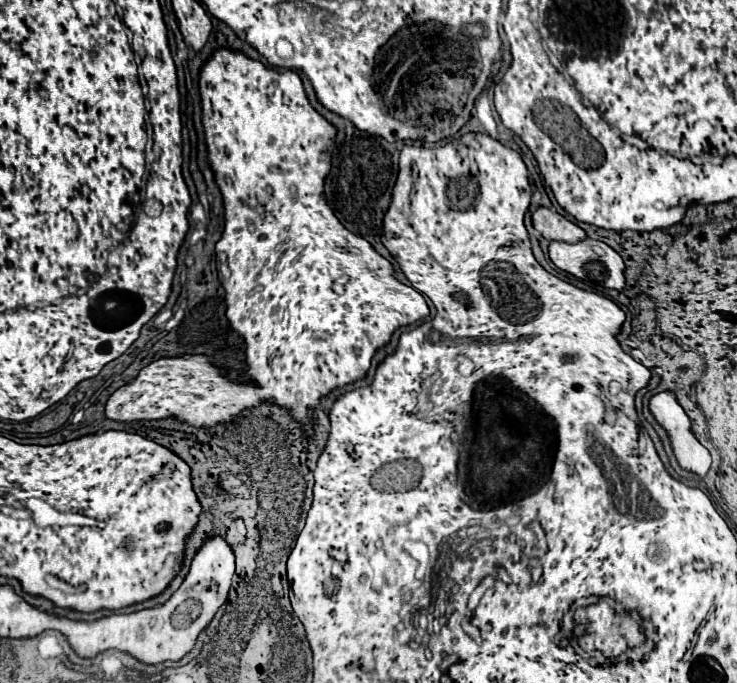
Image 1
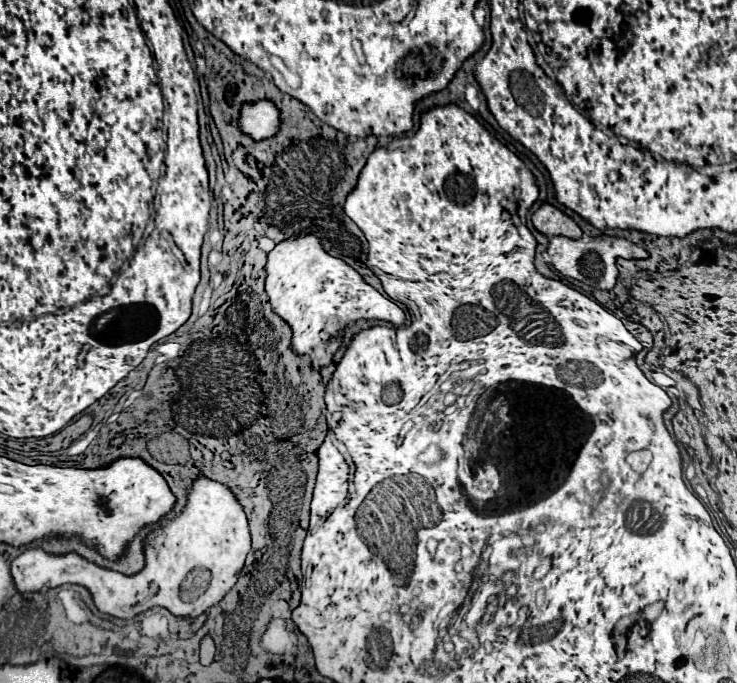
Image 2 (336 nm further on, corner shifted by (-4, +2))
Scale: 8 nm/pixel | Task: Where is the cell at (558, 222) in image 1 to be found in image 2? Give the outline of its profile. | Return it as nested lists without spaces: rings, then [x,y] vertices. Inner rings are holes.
[[[543,204],[531,218],[533,226],[545,234],[547,238],[553,236],[567,236],[567,238],[581,238],[581,228],[559,208],[551,204]]]

